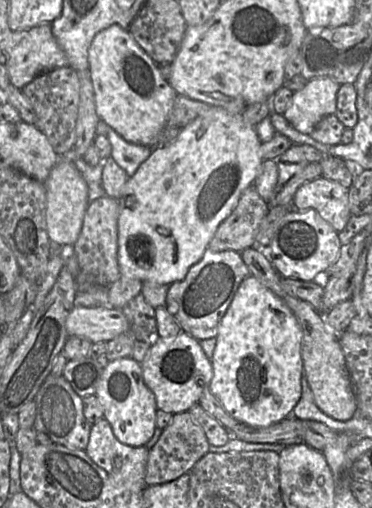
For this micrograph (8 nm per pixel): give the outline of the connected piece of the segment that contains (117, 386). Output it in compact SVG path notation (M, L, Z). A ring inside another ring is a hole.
M132 358L105 362L94 396L103 410L103 418L110 424L118 441L132 447L142 447L149 442L157 428L157 406L154 394L143 381L138 362Z

